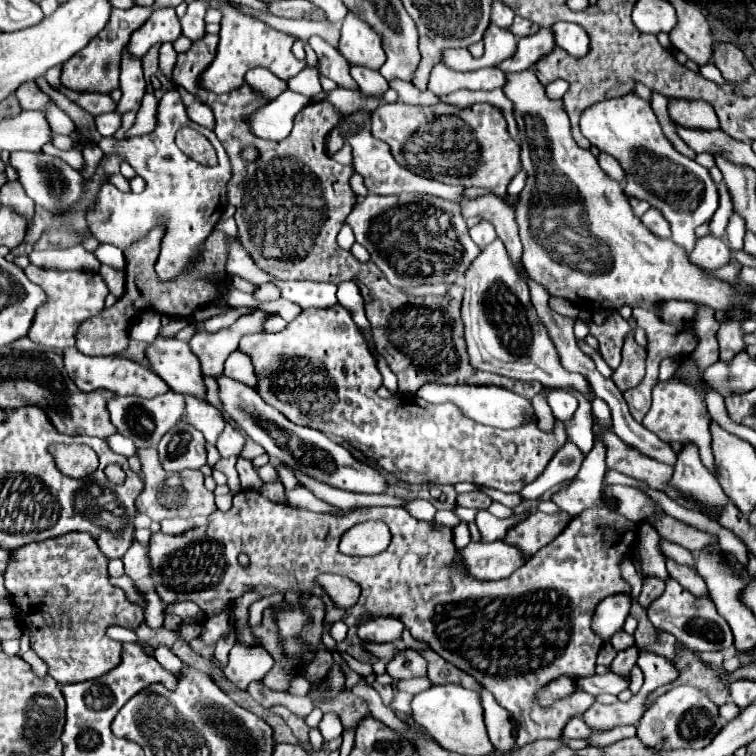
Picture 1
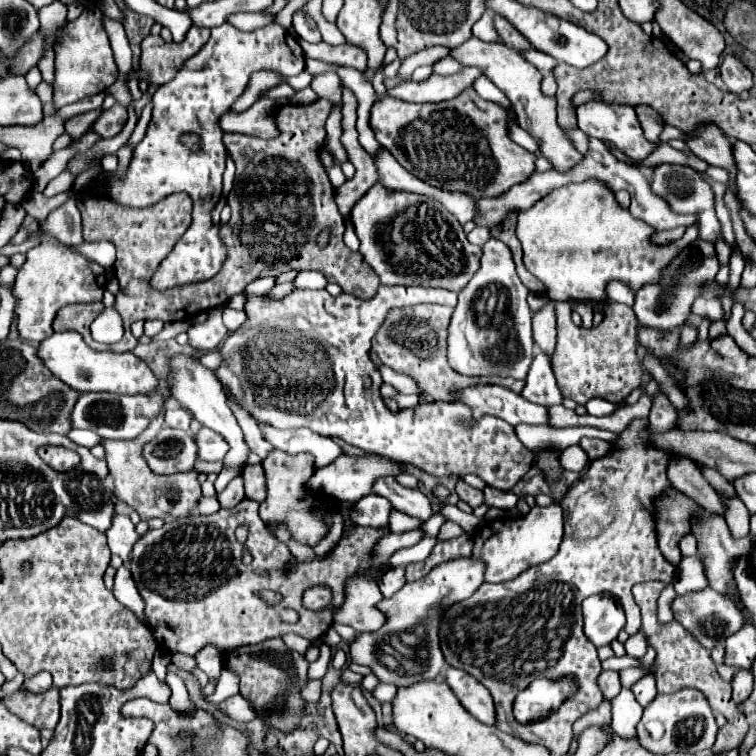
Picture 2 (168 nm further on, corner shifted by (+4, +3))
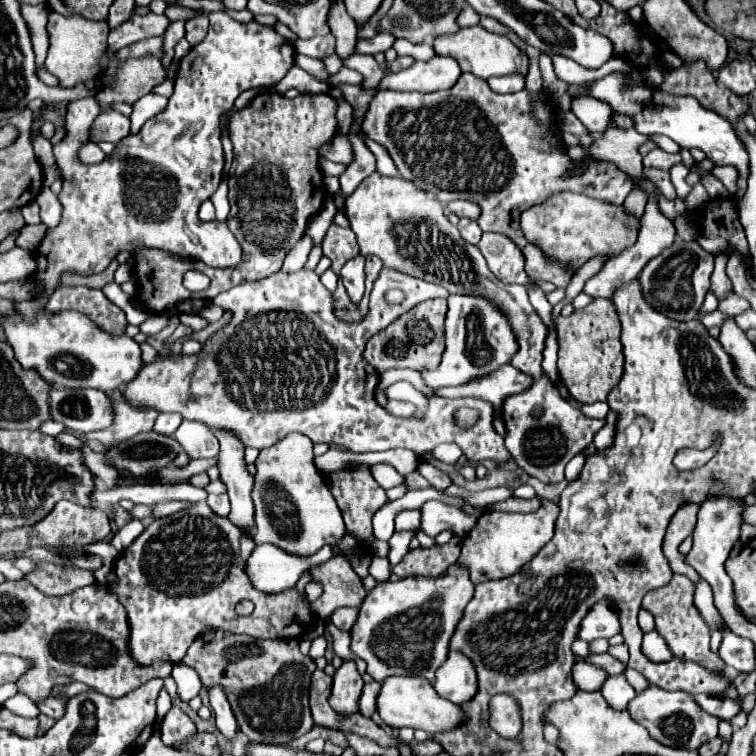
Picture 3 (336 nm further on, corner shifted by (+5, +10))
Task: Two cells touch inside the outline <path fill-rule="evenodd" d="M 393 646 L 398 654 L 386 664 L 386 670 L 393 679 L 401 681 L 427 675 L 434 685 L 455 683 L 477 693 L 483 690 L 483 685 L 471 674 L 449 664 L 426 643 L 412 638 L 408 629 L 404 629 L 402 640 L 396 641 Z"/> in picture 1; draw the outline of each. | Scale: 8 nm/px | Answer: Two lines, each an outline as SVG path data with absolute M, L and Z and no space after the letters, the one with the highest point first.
M404 629L402 641L407 648L416 649L416 651L419 651L423 657L425 657L428 668L426 675L433 681L434 685L455 683L464 688L474 690L474 692L477 693L483 690L483 685L477 682L471 674L467 674L467 672L459 670L459 668L456 668L453 664L449 664L449 662L441 658L441 656L439 656L437 652L434 652L426 643L412 638L408 629Z
M402 640L393 643L398 654L386 664L387 672L399 681L416 676L425 676L428 672L427 662L422 653L407 648Z

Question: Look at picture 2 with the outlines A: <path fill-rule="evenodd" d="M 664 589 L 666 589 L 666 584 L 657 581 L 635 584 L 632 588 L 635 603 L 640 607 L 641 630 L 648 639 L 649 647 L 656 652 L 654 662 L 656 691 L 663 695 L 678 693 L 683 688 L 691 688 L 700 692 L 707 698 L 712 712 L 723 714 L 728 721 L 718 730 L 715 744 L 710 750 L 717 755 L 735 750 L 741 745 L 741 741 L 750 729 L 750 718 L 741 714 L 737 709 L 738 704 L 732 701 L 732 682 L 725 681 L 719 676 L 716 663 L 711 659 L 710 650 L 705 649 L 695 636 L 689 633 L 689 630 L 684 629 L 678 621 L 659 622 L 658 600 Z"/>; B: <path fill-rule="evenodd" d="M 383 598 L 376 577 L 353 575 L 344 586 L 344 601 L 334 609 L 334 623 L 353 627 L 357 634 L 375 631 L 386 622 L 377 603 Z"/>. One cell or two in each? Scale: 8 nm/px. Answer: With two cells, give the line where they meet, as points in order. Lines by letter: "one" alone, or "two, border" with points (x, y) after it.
A: one
B: one

